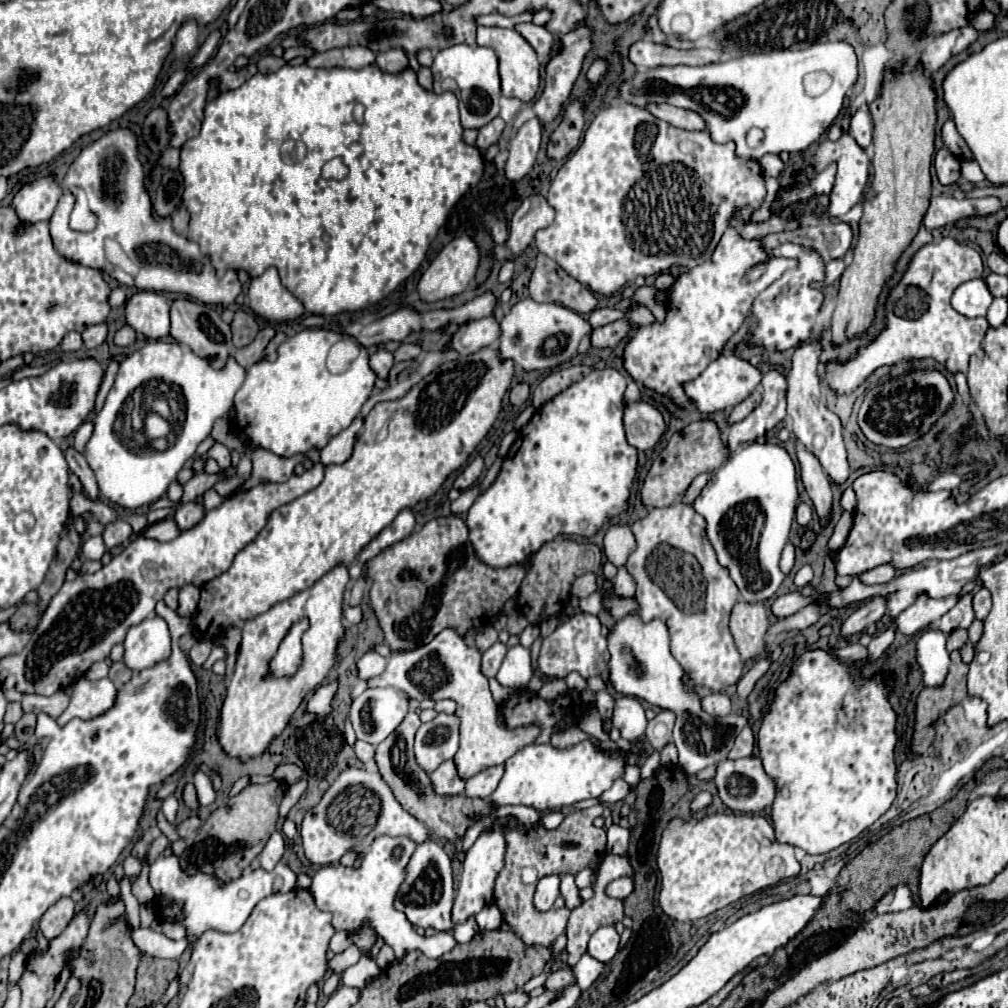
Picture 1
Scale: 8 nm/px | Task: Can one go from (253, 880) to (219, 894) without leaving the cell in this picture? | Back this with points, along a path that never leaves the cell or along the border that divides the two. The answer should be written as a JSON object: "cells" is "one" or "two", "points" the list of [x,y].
{"cells":"one","points":[[234,888]]}

